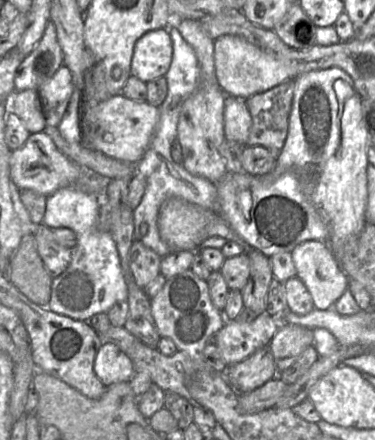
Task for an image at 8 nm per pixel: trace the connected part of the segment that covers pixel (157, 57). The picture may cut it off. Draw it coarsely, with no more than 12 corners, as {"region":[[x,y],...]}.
{"region":[[167,28],[135,46],[131,75],[147,83],[166,75],[173,43]]}

